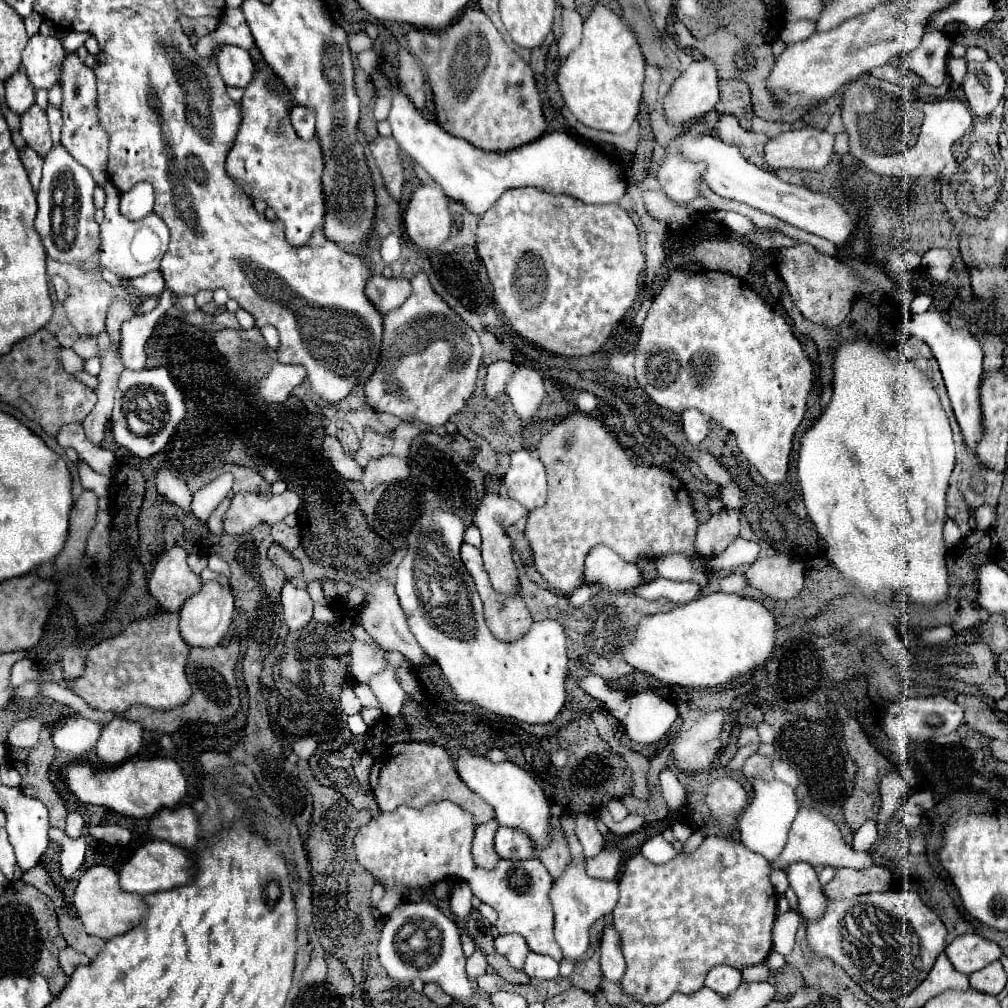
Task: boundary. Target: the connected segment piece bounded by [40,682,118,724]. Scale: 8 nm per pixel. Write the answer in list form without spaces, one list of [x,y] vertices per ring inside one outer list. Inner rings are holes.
[[[44,682],[42,688],[40,688],[40,694],[42,696],[48,696],[60,704],[66,704],[70,708],[74,708],[78,714],[82,714],[84,718],[88,720],[94,720],[94,722],[100,722],[100,724],[106,724],[110,722],[112,718],[116,718],[118,714],[114,712],[98,712],[98,710],[92,710],[80,696],[76,696],[72,690],[68,690],[66,686],[62,684],[56,684],[56,682]]]

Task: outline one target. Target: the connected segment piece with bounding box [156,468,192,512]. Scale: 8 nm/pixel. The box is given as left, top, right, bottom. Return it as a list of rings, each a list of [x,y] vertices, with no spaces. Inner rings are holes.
[[[160,468],[156,474],[156,488],[162,496],[166,496],[170,502],[178,504],[184,512],[190,512],[192,494],[184,480],[176,478],[168,468]]]

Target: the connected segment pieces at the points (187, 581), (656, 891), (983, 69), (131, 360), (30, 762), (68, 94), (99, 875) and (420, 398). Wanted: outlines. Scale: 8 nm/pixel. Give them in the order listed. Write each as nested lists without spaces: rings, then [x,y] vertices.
[[[180,546],[168,550],[158,560],[158,568],[154,568],[152,578],[148,582],[150,594],[168,612],[178,612],[182,598],[188,598],[188,594],[192,594],[192,590],[200,586],[200,576],[196,576],[188,568],[186,556],[188,552]]]
[[[706,836],[702,846],[698,850],[694,850],[694,854],[678,854],[676,858],[672,858],[666,864],[652,864],[642,854],[632,856],[626,862],[624,874],[618,880],[620,900],[618,900],[618,904],[614,906],[614,912],[612,912],[612,924],[618,930],[618,934],[622,936],[622,952],[624,952],[624,958],[626,958],[626,972],[620,980],[620,990],[626,996],[630,996],[632,1000],[636,1000],[644,1006],[658,1006],[658,1004],[666,1002],[674,992],[694,994],[700,988],[704,988],[706,974],[718,964],[726,964],[726,966],[734,966],[736,970],[744,970],[748,966],[764,962],[766,956],[772,950],[772,926],[774,926],[774,920],[776,920],[776,892],[770,884],[768,870],[770,870],[770,862],[766,858],[750,852],[740,842],[736,842],[734,838],[726,838],[726,836]]]
[[[994,60],[968,62],[962,88],[972,114],[988,118],[1004,98],[1004,72]]]
[[[164,292],[158,306],[151,312],[134,316],[122,324],[122,358],[124,366],[130,370],[144,368],[146,362],[146,342],[152,336],[156,324],[166,310],[176,304],[176,296],[172,292]]]
[[[46,724],[40,732],[40,740],[32,750],[10,752],[10,758],[18,758],[14,762],[16,770],[22,774],[22,792],[30,798],[38,798],[50,812],[50,826],[64,830],[66,826],[66,806],[60,798],[56,786],[50,782],[50,764],[54,760],[56,748],[52,748],[50,740],[52,724]]]
[[[70,54],[62,62],[60,84],[62,84],[62,106],[60,106],[60,112],[62,112],[62,120],[64,120],[62,144],[68,148],[68,152],[82,166],[86,166],[90,170],[94,182],[98,186],[106,186],[110,182],[108,170],[106,170],[110,136],[100,126],[100,120],[98,120],[98,96],[96,96],[96,76],[94,76],[94,70],[84,66],[84,62],[76,54]]]
[[[90,866],[80,876],[76,892],[74,892],[74,908],[78,910],[78,916],[80,916],[86,932],[90,936],[98,936],[102,940],[110,940],[112,936],[126,934],[146,914],[142,896],[124,894],[120,890],[120,886],[116,886],[116,872],[108,866]]]
[[[416,274],[412,280],[412,292],[408,300],[384,316],[384,336],[380,358],[374,374],[364,384],[364,394],[370,406],[378,412],[398,416],[402,420],[420,420],[430,426],[442,426],[452,414],[460,412],[474,392],[478,368],[482,362],[482,344],[478,334],[466,326],[466,322],[452,312],[452,308],[432,290],[426,274]]]

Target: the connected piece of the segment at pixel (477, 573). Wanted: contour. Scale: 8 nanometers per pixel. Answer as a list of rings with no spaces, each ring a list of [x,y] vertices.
[[[464,544],[460,554],[462,554],[462,560],[464,560],[468,572],[472,574],[478,594],[484,602],[484,616],[486,616],[490,630],[504,642],[512,640],[512,638],[520,638],[520,634],[524,634],[524,630],[528,630],[528,626],[532,624],[532,616],[530,616],[522,596],[520,594],[504,596],[492,588],[488,572],[482,562],[480,548]]]

